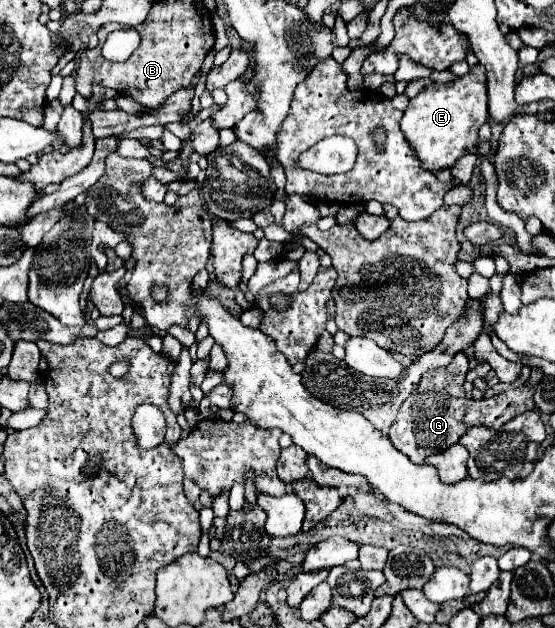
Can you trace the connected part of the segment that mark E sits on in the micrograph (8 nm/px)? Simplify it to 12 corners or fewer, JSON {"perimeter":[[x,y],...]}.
{"perimeter":[[485,68],[427,86],[401,130],[423,168],[451,170],[489,118]]}

